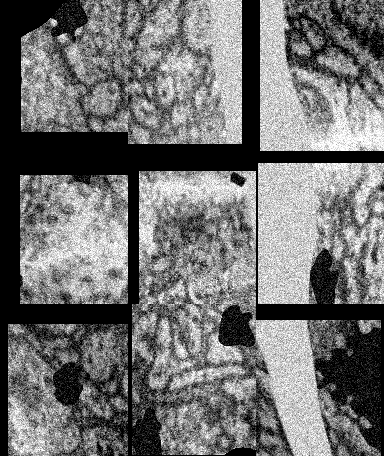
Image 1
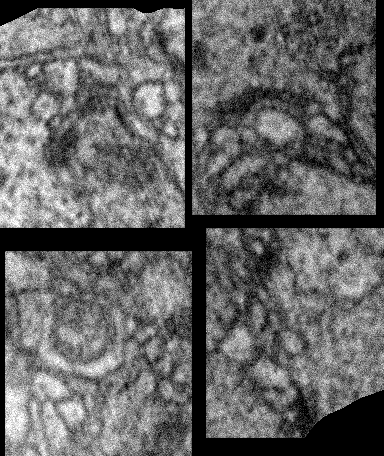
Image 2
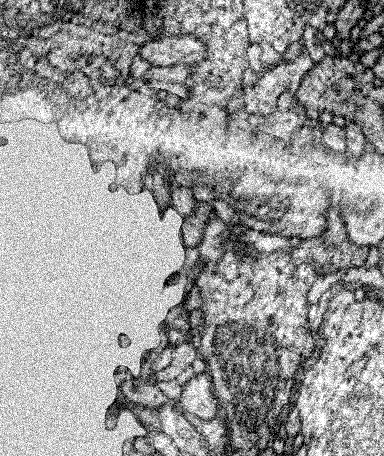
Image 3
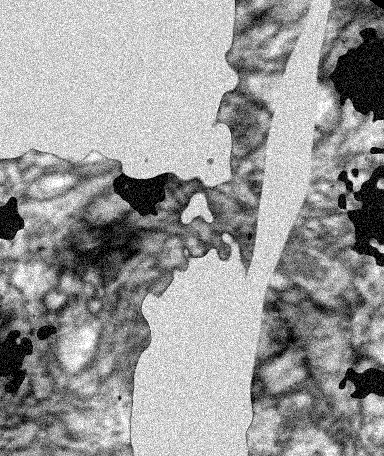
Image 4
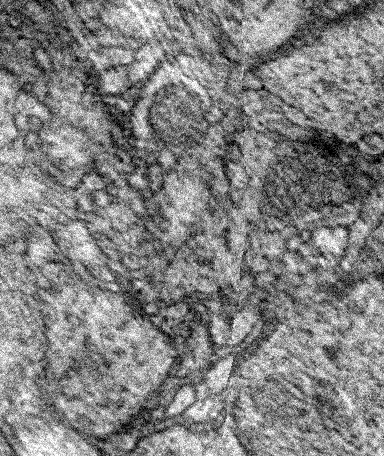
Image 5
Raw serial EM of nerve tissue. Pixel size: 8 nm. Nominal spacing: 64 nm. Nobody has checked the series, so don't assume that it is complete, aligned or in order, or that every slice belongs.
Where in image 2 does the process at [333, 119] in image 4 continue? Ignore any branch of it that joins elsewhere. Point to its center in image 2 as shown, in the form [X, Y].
[266, 371]

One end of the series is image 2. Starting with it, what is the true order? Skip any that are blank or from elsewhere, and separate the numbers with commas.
2, 5, 1, 3, 4

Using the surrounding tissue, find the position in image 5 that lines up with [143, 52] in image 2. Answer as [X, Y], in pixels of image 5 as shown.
[377, 255]

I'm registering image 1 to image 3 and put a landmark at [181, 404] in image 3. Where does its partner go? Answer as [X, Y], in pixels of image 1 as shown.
[217, 364]

